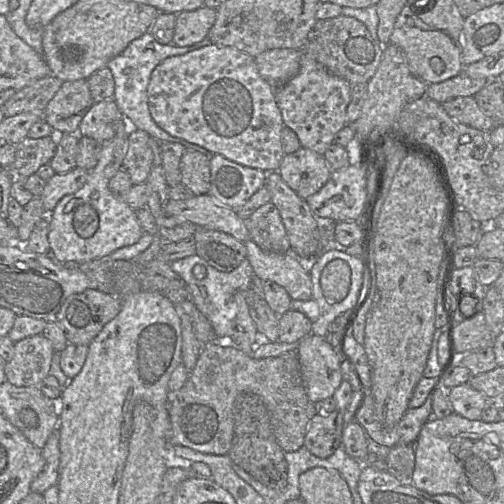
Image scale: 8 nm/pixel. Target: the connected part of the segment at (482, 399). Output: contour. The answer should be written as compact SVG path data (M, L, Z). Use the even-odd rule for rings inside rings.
M468 383L447 390L447 396L453 412L469 420L480 420L482 411L489 404L488 397Z

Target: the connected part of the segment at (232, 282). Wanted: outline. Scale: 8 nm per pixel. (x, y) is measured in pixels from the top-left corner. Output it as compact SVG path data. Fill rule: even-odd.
M198 255L175 260L170 263L170 266L179 279L188 286L191 301L211 323L217 337L217 342L231 342L237 316L237 304L234 300L234 294L237 291L246 291L254 275L249 261L245 259L231 272L218 271ZM195 265L201 265L205 268L206 274L204 278L197 279L194 277L192 270Z

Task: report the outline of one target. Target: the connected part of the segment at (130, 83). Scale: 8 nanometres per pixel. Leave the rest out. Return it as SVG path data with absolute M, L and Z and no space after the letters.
M146 32L141 37L133 40L119 55L115 56L107 63L106 67L112 72L115 81L113 100L116 102L131 128L144 130L158 141L178 143L189 150L198 151L207 156L212 155L212 153L205 148L182 138L174 137L160 128L151 116L147 95L147 87L151 74L159 63L167 57L185 54L189 51L209 45L210 43L211 41L205 38L190 46L180 47L172 43L162 44L159 43L150 32Z

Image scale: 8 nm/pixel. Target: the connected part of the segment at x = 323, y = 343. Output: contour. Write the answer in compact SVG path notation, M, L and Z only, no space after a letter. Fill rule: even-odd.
M310 334L299 342L296 351L309 400L316 403L333 397L343 380L334 347L324 337Z

